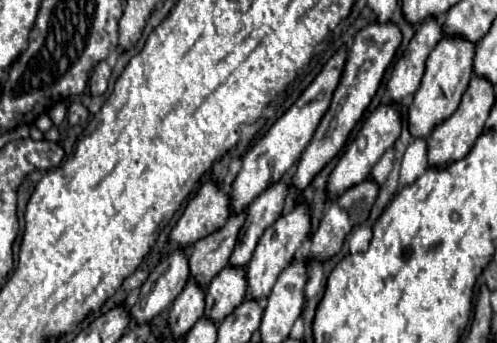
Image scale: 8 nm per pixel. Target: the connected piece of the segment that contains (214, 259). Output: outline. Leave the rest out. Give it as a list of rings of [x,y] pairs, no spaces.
[[[245,212],[231,214],[221,230],[209,234],[207,238],[203,238],[191,248],[187,256],[191,278],[201,278],[201,282],[205,282],[207,288],[209,282],[229,264],[229,256],[237,242],[243,220],[245,220]]]

